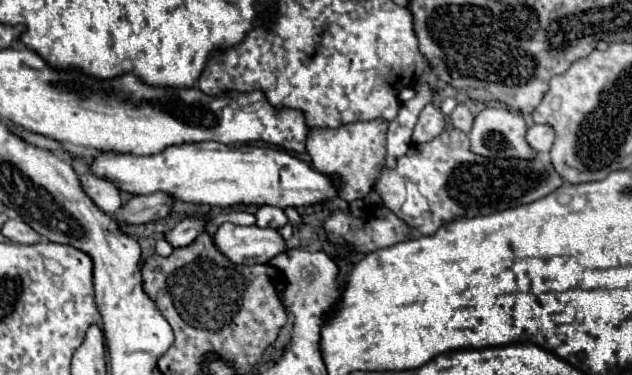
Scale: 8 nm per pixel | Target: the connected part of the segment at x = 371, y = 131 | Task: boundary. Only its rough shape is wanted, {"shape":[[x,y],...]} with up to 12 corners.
{"shape":[[382,118],[310,130],[316,170],[364,199],[386,156]]}

